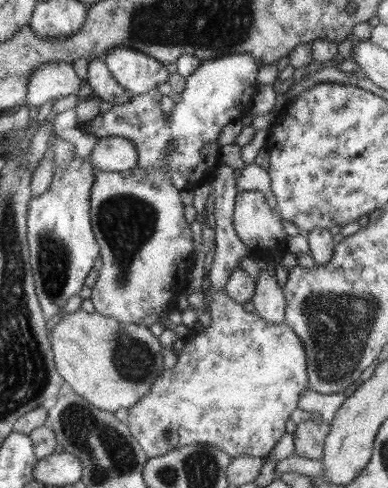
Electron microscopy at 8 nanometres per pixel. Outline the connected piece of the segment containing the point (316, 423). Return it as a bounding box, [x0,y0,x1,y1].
[294,417,330,461]

